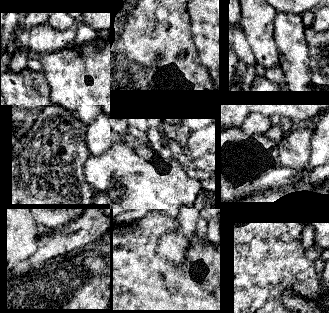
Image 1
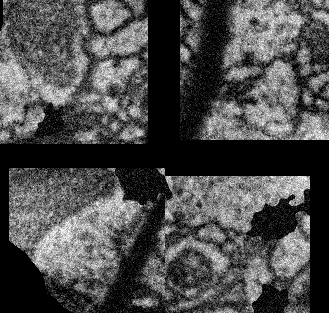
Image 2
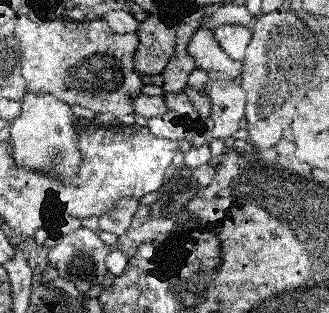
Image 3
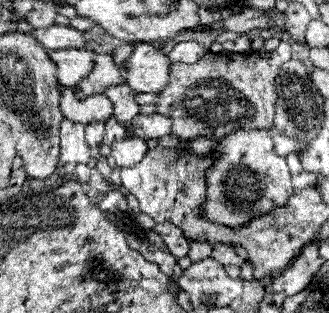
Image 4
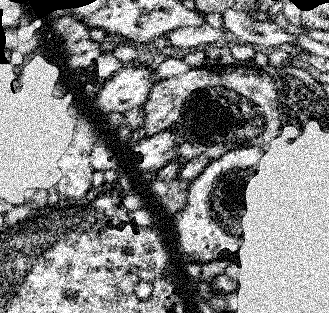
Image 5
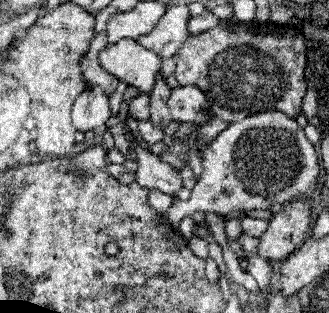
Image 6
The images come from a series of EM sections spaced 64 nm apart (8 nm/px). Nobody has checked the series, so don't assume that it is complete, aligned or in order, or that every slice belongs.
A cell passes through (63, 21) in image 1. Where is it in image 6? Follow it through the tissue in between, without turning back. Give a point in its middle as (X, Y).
(188, 104)

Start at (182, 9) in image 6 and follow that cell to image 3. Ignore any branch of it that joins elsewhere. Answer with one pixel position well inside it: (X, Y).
(201, 47)

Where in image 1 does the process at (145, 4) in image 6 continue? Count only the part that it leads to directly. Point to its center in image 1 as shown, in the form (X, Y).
(102, 135)

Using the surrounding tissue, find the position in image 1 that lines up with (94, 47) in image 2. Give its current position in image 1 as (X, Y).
(99, 173)

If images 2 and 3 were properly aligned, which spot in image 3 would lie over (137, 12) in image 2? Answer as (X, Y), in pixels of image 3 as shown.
(214, 31)

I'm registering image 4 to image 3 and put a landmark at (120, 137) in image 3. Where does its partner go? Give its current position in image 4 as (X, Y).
(179, 161)

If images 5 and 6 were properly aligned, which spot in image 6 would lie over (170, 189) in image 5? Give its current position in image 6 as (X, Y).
(203, 136)

